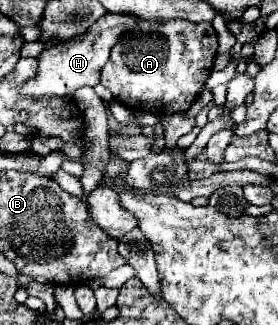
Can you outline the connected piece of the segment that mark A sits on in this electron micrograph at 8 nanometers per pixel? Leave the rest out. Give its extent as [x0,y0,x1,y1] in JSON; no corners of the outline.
[102,19,218,111]

